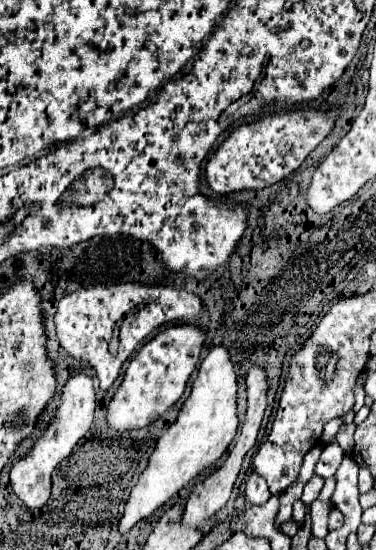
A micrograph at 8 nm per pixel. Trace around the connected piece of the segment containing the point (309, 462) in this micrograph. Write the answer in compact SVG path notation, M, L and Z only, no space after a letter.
M316 444L311 451L309 451L303 461L299 476L297 480L291 485L293 486L297 482L308 482L314 475L315 466L319 460L319 457L323 451L323 446L321 444Z

